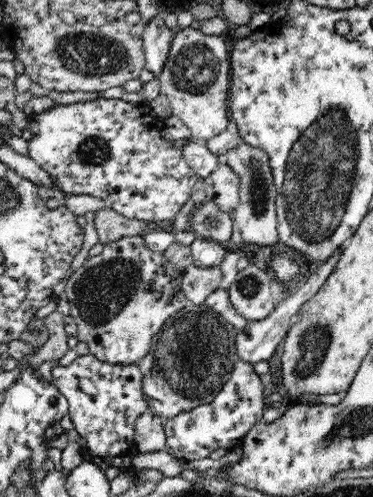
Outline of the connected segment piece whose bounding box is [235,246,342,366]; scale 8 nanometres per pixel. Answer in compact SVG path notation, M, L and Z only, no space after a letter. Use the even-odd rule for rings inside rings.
M338 246L324 262L320 262L315 271L308 275L306 282L301 283L299 287L291 292L284 300L276 304L274 310L263 318L262 320L249 321L246 328L237 333L235 340L235 349L237 355L242 362L246 362L252 366L257 363L268 361L273 357L276 357L276 348L278 344L281 344L286 336L286 333L290 330L292 324L292 318L296 317L302 305L311 299L320 287L326 282L326 279L332 274L332 271L336 268L338 261L341 257L341 246Z

